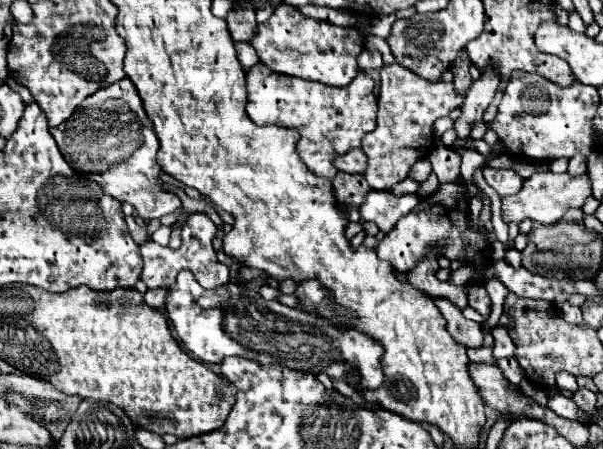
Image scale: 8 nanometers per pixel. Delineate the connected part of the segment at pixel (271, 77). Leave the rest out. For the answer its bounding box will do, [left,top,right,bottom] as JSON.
[247,63,377,181]

